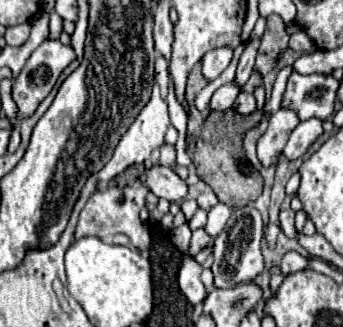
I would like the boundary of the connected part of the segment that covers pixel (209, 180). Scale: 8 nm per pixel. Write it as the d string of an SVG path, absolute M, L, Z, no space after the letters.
M233 108L225 112L211 112L203 124L203 132L197 138L197 148L193 156L193 164L201 180L213 188L219 202L231 208L243 208L249 202L257 200L263 190L263 178L255 168L249 168L249 162L243 154L243 136L247 130L257 126L261 120L261 112L253 112L249 116L237 114Z

